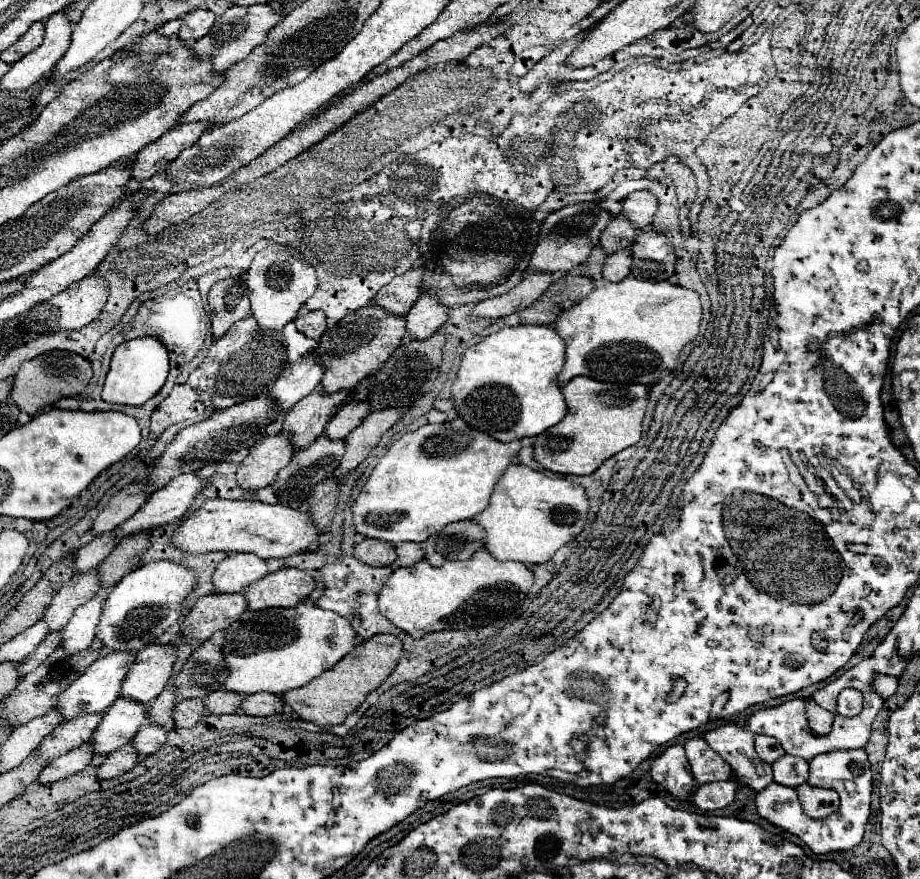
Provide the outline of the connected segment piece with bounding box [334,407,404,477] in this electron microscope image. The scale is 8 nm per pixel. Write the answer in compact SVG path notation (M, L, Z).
M382 409L372 413L362 425L358 425L348 437L348 445L346 445L346 453L344 453L344 461L342 465L334 471L338 477L346 475L348 471L356 469L366 457L368 453L378 445L380 437L392 427L396 425L404 415L404 409Z

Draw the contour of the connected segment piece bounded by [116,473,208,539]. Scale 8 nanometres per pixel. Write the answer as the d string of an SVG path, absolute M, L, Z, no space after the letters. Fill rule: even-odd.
M184 473L174 477L166 487L154 491L148 501L116 529L116 537L128 537L132 533L154 529L164 523L178 521L194 503L196 495L206 489L208 479L198 477L196 473Z

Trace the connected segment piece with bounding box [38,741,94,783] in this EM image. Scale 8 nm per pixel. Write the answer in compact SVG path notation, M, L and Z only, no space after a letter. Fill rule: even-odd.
M92 741L82 743L80 747L68 751L62 757L56 757L38 777L38 783L54 783L58 779L66 779L74 773L80 773L82 769L86 769L90 765L94 757L94 745Z

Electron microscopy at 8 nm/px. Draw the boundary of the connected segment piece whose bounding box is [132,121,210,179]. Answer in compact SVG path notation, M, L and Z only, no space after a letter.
M202 121L184 123L172 129L172 133L160 137L160 141L154 141L154 145L148 145L148 149L142 149L134 159L132 179L148 179L154 173L160 173L164 165L174 161L184 149L192 147L208 127L210 125Z

